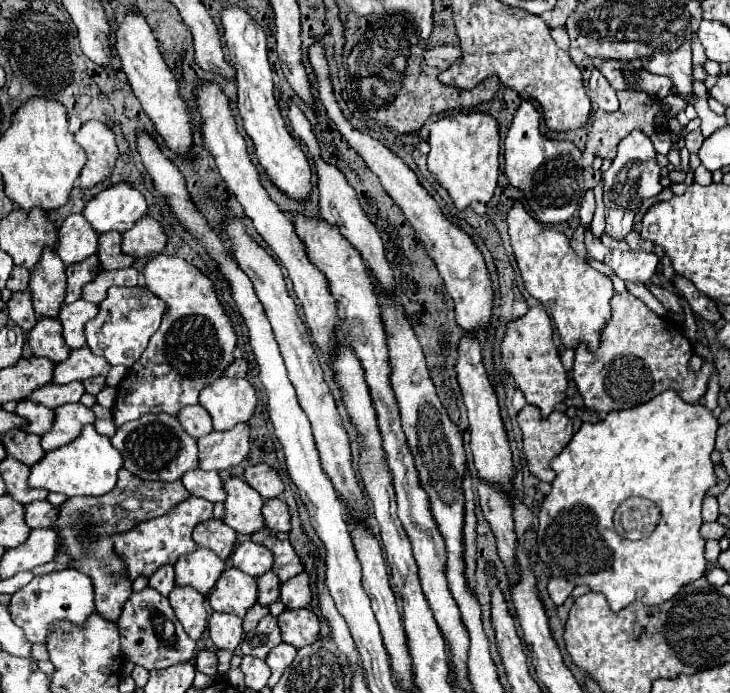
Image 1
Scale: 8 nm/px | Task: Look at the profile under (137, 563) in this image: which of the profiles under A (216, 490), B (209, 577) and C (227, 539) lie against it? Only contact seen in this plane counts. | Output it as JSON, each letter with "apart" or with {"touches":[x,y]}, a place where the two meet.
{"A":{"touches":[202,498]},"B":{"touches":[183,554]},"C":{"touches":[194,529]}}

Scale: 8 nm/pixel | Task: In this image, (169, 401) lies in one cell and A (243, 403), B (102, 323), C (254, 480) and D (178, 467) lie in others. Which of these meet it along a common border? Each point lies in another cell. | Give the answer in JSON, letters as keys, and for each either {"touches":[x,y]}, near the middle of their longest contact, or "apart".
{"A":{"touches":[205,386]},"B":{"touches":[159,324]},"C":"apart","D":{"touches":[144,415]}}

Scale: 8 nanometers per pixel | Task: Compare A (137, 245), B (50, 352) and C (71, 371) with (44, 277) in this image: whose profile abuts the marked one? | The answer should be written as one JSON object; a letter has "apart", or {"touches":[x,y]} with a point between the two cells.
{"A":"apart","B":{"touches":[48,317]},"C":"apart"}

